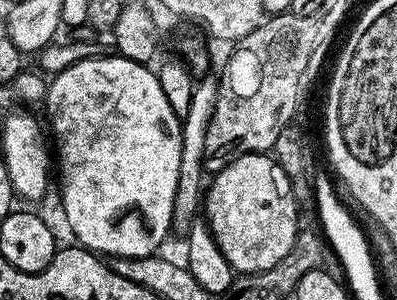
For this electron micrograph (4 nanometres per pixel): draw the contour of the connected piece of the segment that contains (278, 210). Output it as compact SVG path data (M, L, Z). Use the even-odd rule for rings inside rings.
M258 152L240 155L215 173L211 180L213 182L211 186L209 183L204 194L204 218L217 240L217 245L220 246L221 253L233 266L235 273L262 273L276 266L295 244L295 238L300 231L300 211L291 190L289 177L275 157L269 153Z

